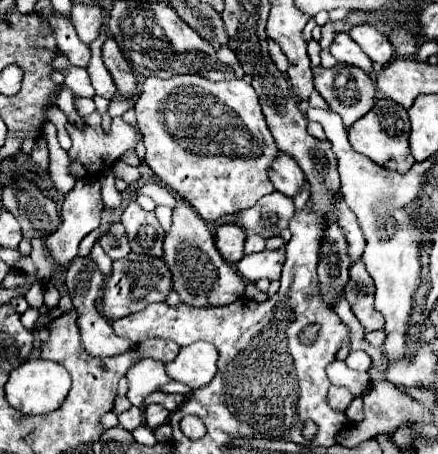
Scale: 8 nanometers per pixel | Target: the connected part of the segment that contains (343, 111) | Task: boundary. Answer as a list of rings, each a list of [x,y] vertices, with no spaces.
[[[348,64],[314,68],[314,88],[328,102],[328,106],[342,116],[346,128],[360,120],[376,100],[376,86],[370,76]]]

